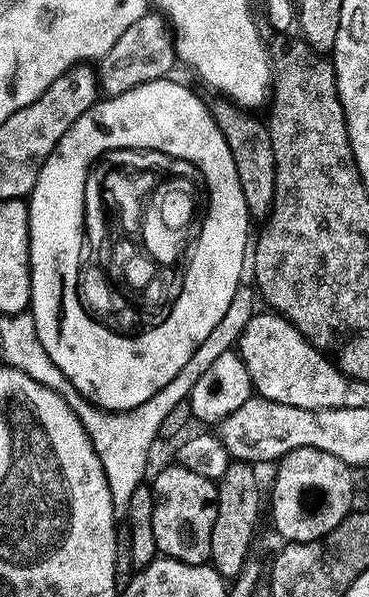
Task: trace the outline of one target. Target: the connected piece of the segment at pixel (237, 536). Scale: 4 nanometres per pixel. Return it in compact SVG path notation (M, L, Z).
M231 461L224 476L217 479L218 507L216 508L216 524L212 528L210 541L210 557L215 570L227 580L237 578L242 567L248 561L246 553L250 550L250 541L254 538L254 529L258 526L258 505L263 505L260 487L253 476L253 468L249 462Z

